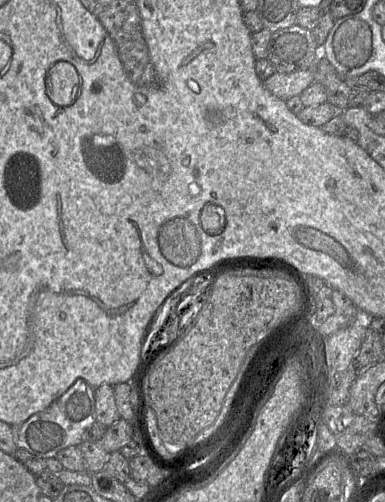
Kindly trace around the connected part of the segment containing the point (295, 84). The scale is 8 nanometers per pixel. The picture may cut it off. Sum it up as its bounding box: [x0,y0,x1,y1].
[263,69,314,101]

